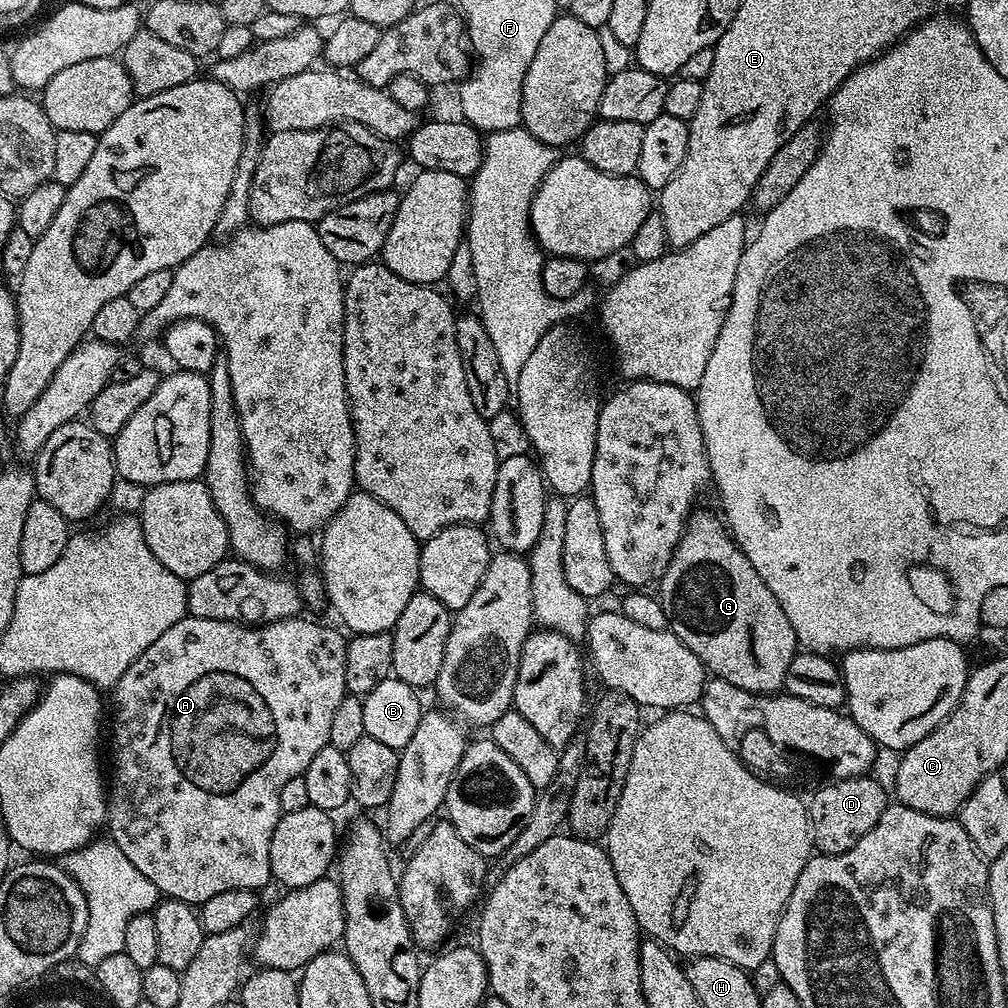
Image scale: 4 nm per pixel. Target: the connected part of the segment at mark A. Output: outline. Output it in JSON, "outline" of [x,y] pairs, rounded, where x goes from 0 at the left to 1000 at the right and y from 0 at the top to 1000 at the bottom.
{"outline":[[[182,611],[177,617],[173,617],[173,621],[169,621],[169,625],[165,625],[165,629],[160,629],[150,641],[145,641],[145,645],[131,658],[129,665],[125,665],[125,669],[121,669],[121,673],[117,673],[115,682],[110,684],[111,776],[109,772],[109,781],[105,786],[105,825],[109,832],[115,836],[117,843],[121,843],[121,847],[125,847],[125,851],[129,851],[129,855],[133,855],[133,859],[137,859],[137,863],[141,863],[141,867],[145,867],[145,871],[149,871],[149,875],[153,875],[153,879],[159,884],[160,890],[168,893],[180,893],[186,897],[197,899],[204,896],[208,891],[212,891],[212,887],[220,887],[224,883],[259,883],[258,881],[262,881],[265,877],[268,877],[270,873],[268,831],[272,831],[272,819],[276,819],[280,809],[276,800],[276,788],[280,785],[282,777],[288,776],[288,772],[302,769],[304,760],[308,760],[312,748],[315,748],[315,744],[319,744],[325,739],[327,716],[331,713],[331,704],[335,704],[335,696],[339,696],[339,692],[345,687],[345,682],[343,681],[343,641],[345,640],[345,635],[342,628],[336,622],[333,622],[334,624],[328,623],[325,619],[313,619],[310,615],[302,614],[272,615],[247,621],[233,615],[209,615],[208,613],[196,613],[195,611]]]}

